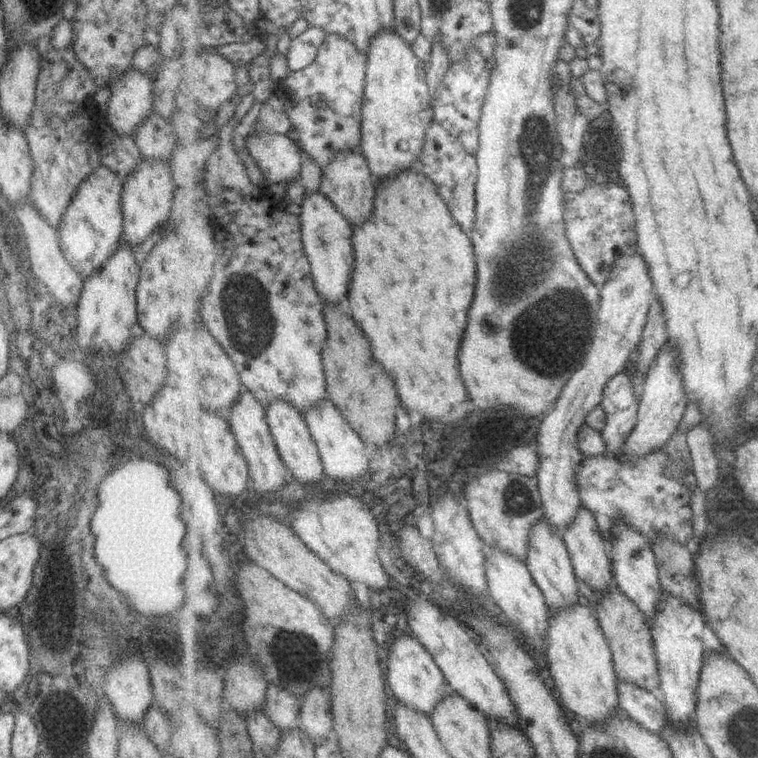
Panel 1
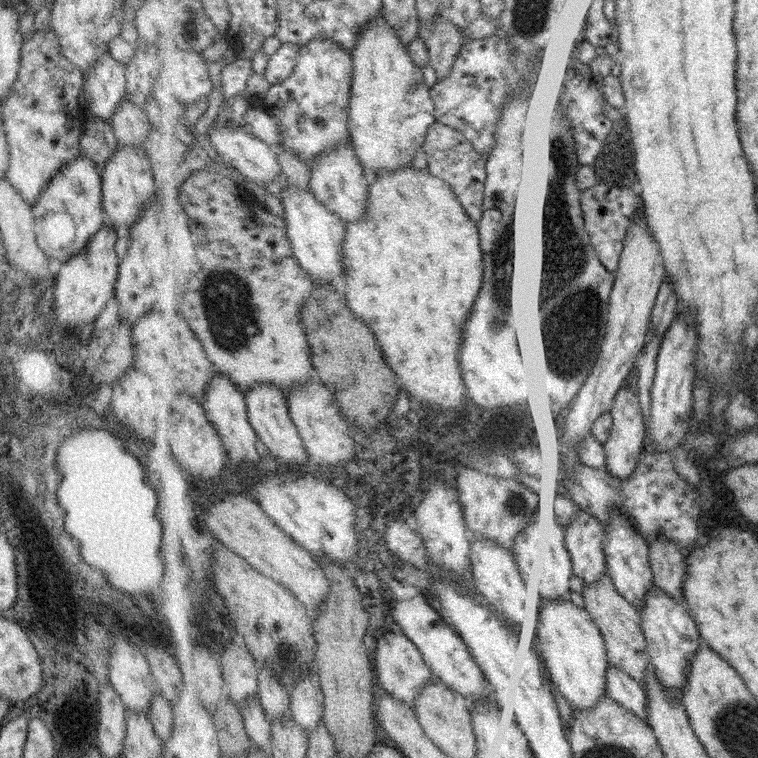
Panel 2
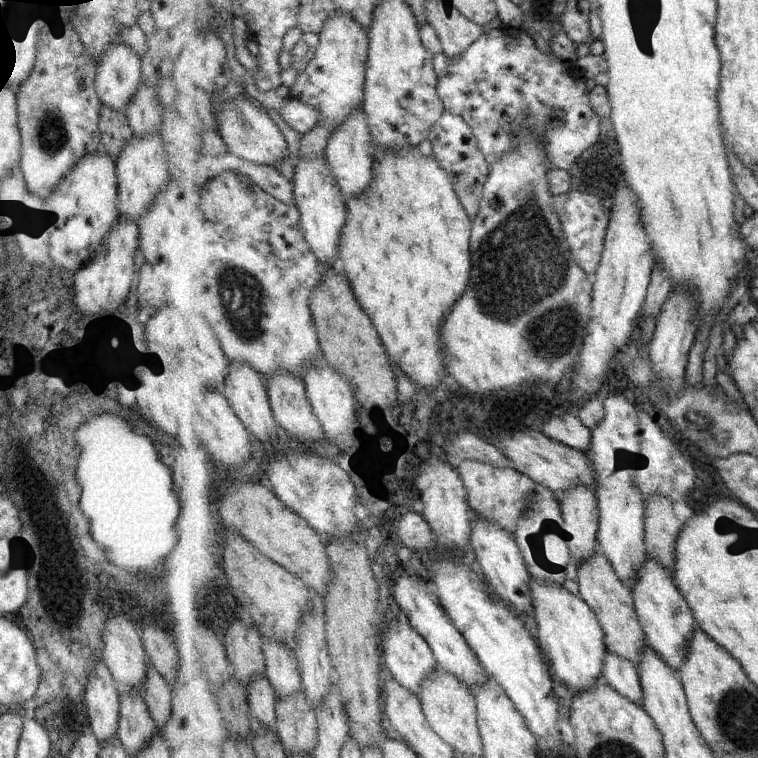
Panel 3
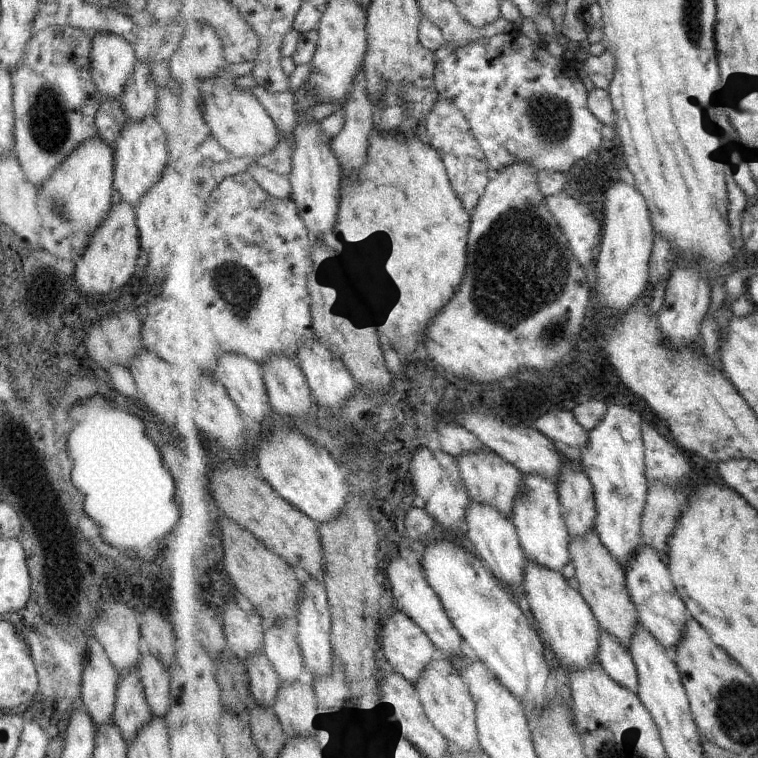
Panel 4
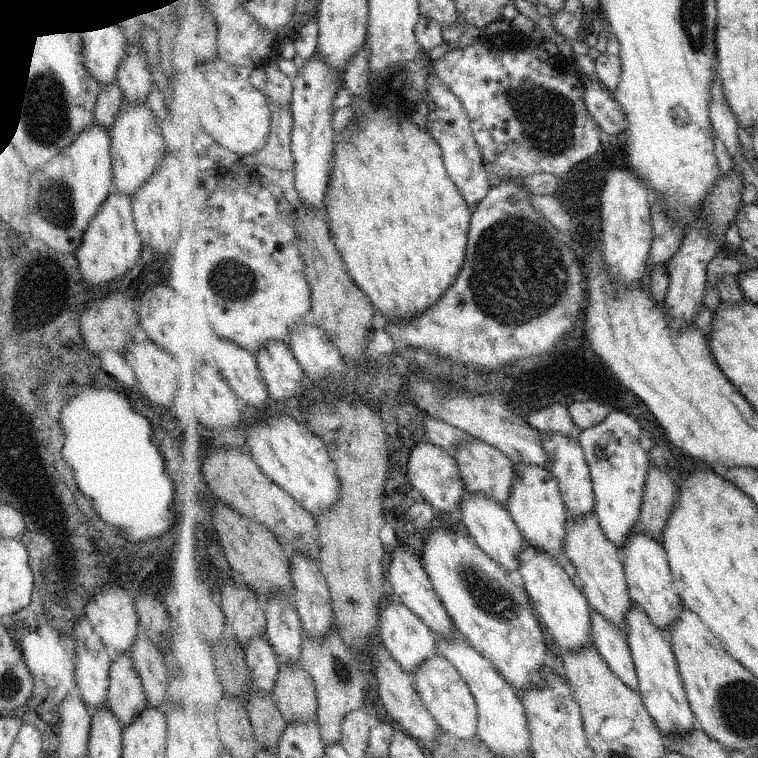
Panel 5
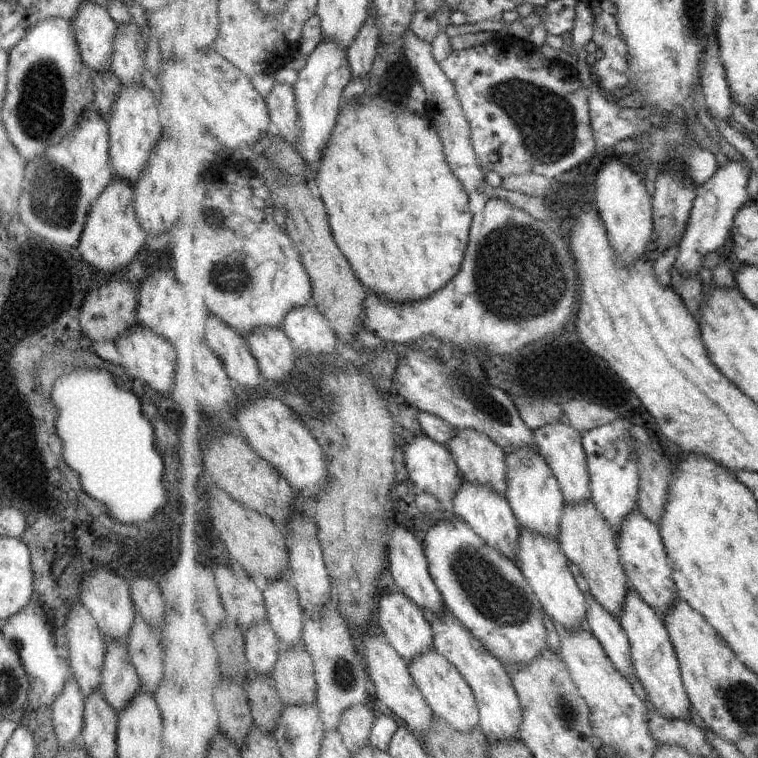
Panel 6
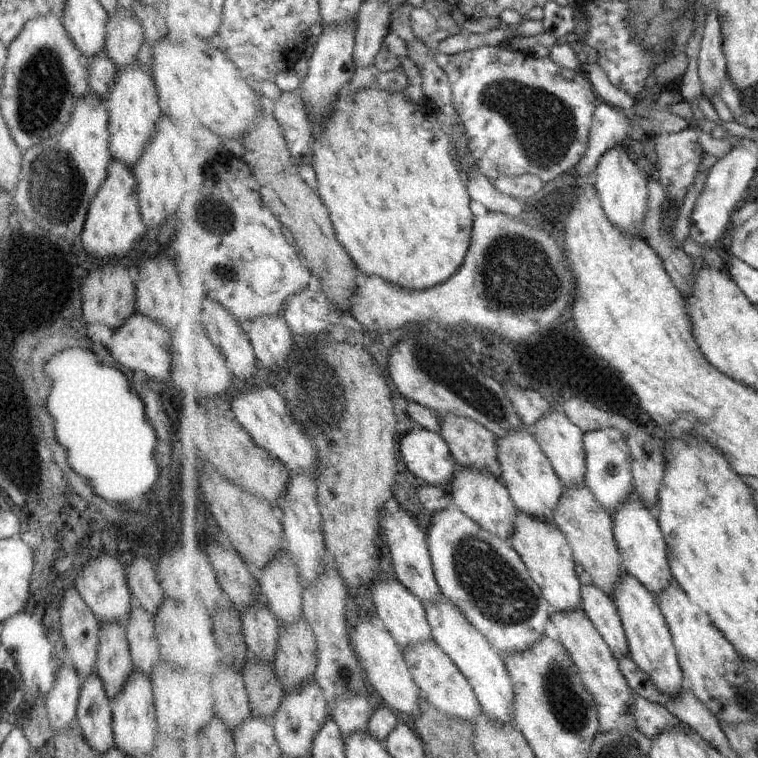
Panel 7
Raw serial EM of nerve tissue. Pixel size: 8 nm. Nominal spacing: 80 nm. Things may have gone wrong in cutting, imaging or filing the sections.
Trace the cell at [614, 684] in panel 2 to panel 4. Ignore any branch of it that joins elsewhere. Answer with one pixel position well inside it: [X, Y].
[617, 659]

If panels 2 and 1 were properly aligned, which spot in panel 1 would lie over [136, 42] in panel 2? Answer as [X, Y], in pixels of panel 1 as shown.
[156, 42]

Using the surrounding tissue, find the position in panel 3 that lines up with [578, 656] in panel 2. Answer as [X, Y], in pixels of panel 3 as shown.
[580, 655]

